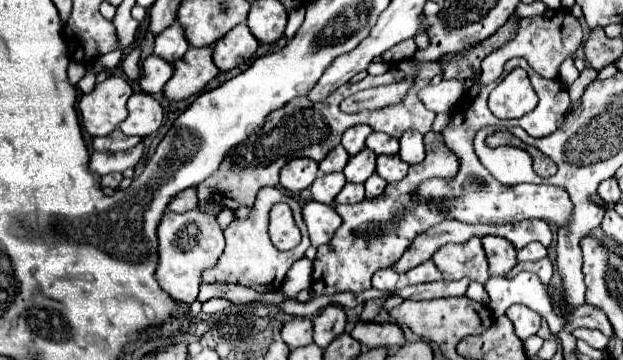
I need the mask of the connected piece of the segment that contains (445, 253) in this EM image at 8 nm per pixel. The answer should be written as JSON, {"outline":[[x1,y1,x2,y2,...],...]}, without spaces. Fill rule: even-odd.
{"outline":[[473,237,461,245,441,247,433,255,433,261,445,277,449,275,449,279,469,277,471,281,477,281,481,285,485,283,485,279,489,279,487,257,485,257,479,237]]}

